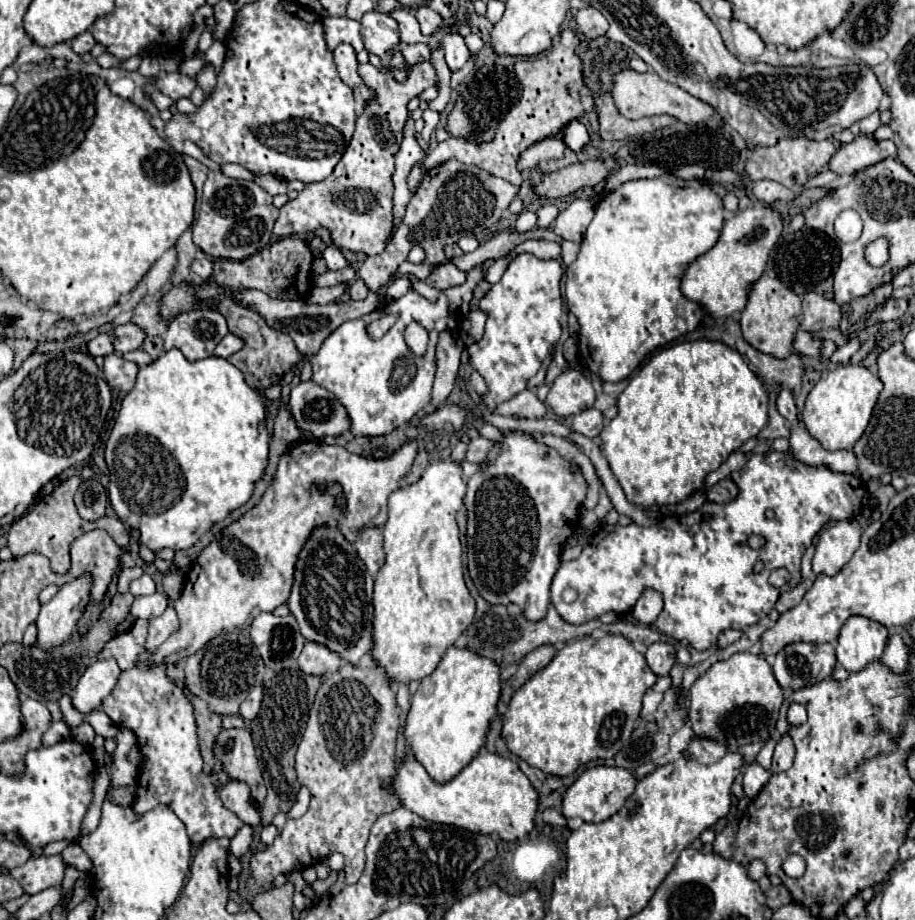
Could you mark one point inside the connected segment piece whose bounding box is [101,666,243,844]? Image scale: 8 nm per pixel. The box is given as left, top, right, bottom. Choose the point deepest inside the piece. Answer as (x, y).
(146, 701)

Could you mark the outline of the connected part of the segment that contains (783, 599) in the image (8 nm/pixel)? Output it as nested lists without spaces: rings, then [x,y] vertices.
[[[799,582],[795,588],[791,588],[789,592],[783,592],[783,594],[779,596],[779,600],[777,600],[777,606],[775,606],[775,608],[777,608],[779,612],[785,612],[785,610],[789,610],[789,608],[797,606],[797,604],[803,600],[805,592],[807,592],[805,584],[803,584],[803,582]]]

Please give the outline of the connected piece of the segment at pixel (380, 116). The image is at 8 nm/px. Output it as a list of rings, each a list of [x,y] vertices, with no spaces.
[[[419,62],[415,66],[411,66],[409,70],[409,78],[405,80],[405,84],[397,84],[391,78],[381,78],[381,72],[377,72],[375,66],[367,64],[359,64],[359,76],[365,82],[365,86],[375,92],[375,98],[371,98],[365,108],[363,114],[357,116],[357,128],[355,134],[349,142],[349,148],[345,150],[345,156],[339,160],[339,164],[335,166],[333,174],[327,180],[321,182],[313,182],[307,184],[297,198],[289,200],[283,208],[281,214],[275,222],[273,228],[273,236],[275,238],[283,238],[283,236],[291,236],[291,234],[307,234],[313,232],[317,228],[327,228],[331,232],[331,240],[333,246],[339,250],[351,250],[351,252],[363,252],[367,256],[379,254],[385,250],[389,234],[391,234],[391,226],[393,226],[393,182],[391,176],[395,172],[395,154],[399,152],[401,146],[401,138],[403,138],[403,124],[409,116],[407,112],[407,102],[411,98],[415,98],[417,94],[421,94],[425,88],[433,86],[437,82],[437,74],[435,68],[431,66],[431,62]]]

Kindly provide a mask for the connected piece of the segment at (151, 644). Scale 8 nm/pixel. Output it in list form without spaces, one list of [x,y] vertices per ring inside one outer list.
[[[169,606],[161,616],[151,618],[149,620],[147,650],[155,650],[159,644],[163,644],[163,640],[167,640],[171,636],[171,632],[177,630],[177,626],[179,626],[179,620],[177,620],[173,606]]]

